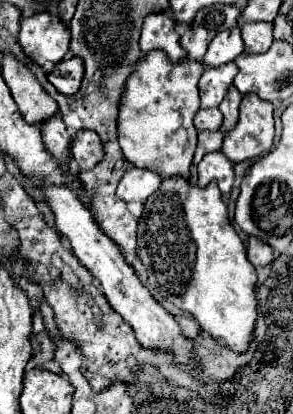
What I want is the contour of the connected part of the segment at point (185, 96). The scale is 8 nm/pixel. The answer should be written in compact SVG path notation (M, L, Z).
M151 50L137 60L135 70L125 82L117 116L119 144L133 166L153 170L161 174L161 178L169 178L173 174L189 176L193 148L197 144L193 116L199 110L197 82L201 72L201 62L189 58L173 62L163 50Z

